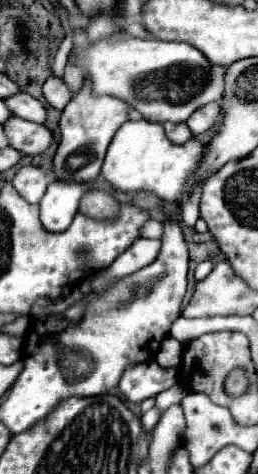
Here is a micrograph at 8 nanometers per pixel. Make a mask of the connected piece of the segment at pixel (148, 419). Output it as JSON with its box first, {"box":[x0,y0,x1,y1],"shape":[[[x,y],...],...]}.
{"box":[140,407,160,437],"shape":[[[152,407],[148,413],[144,413],[142,417],[140,417],[140,423],[142,423],[142,429],[148,433],[148,437],[150,437],[150,433],[152,433],[152,429],[154,429],[154,425],[158,423],[158,419],[160,419],[160,411],[156,409],[156,407]]]}

